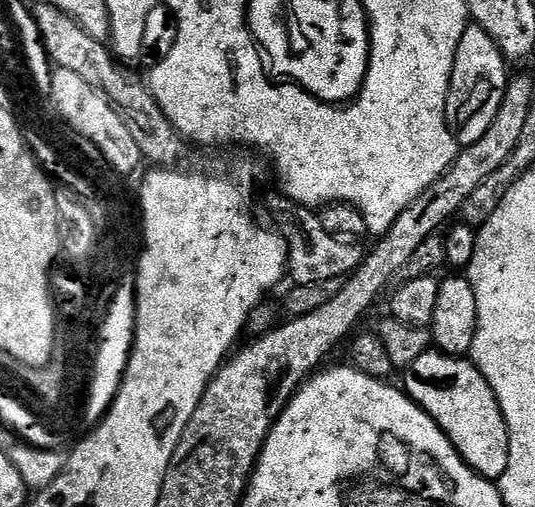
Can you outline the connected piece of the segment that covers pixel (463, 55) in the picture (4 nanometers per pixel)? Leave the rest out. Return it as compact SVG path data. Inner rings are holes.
M470 26L462 36L448 87L448 126L457 145L467 146L478 142L490 130L494 118L504 101L504 92L510 79L509 65L500 47L486 34L486 30Z

